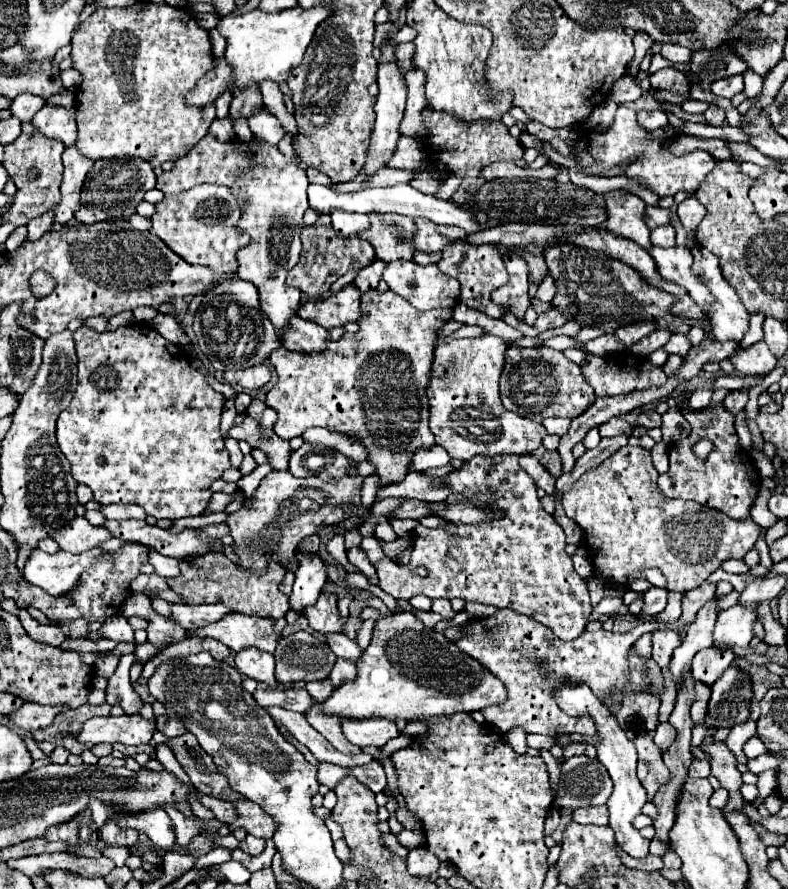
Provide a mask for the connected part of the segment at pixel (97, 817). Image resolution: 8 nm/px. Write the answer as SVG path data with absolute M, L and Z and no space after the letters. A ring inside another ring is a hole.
M95 798L91 799L89 807L92 811L92 820L97 827L98 837L101 839L100 828L109 819L109 811L103 806L103 804L101 804L101 802L99 802L99 800L95 800Z

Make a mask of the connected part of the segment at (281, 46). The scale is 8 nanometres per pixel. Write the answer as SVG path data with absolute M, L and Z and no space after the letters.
M259 8L249 10L241 16L225 16L219 20L217 30L227 38L225 60L231 66L231 82L227 90L247 90L251 84L261 86L265 80L273 80L277 84L287 82L293 68L297 68L303 60L303 54L313 38L313 32L321 20L329 16L327 8L291 8L283 12L263 12Z

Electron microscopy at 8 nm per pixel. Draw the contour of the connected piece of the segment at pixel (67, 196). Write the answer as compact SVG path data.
M71 146L71 148L65 148L63 152L63 164L65 164L65 172L61 182L61 202L51 210L55 214L55 222L67 224L81 206L79 192L87 172L93 168L93 162L83 154L79 154L75 146Z

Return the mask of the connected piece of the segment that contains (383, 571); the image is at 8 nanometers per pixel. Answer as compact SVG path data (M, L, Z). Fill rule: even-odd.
M497 454L497 456L473 456L461 470L453 470L445 476L447 484L453 488L455 494L473 496L477 490L495 490L495 508L505 510L505 518L497 522L481 522L481 524L459 524L459 526L447 526L447 528L425 528L417 526L413 530L413 552L411 552L411 564L399 566L393 560L389 560L377 538L363 538L361 550L367 554L369 562L375 566L379 576L379 588L393 598L405 598L409 600L415 594L423 594L429 598L463 598L467 602L481 602L481 604L493 604L497 608L509 608L519 614L525 614L547 628L551 628L561 640L575 640L589 622L591 616L591 602L589 602L589 590L587 582L573 570L573 562L569 554L565 552L565 532L557 524L557 520L547 514L541 508L537 486L533 486L533 480L525 474L525 470L519 466L519 456L515 454ZM417 566L427 568L429 576L421 578L415 576L413 570Z

